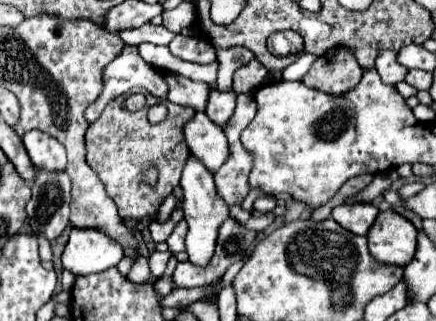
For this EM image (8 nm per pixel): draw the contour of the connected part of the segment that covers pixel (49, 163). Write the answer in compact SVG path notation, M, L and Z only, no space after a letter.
M27 131L27 135L23 135L23 143L35 167L66 169L65 147L55 137L49 137L43 131Z

